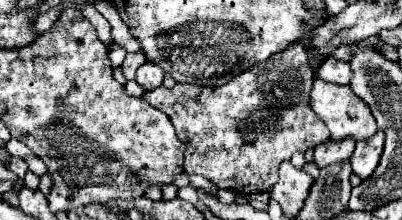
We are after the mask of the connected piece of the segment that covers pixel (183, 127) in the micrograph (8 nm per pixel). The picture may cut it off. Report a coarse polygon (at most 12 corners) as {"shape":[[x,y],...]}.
{"shape":[[287,49],[221,87],[145,101],[187,145],[184,173],[269,191],[329,139],[315,73]]}

